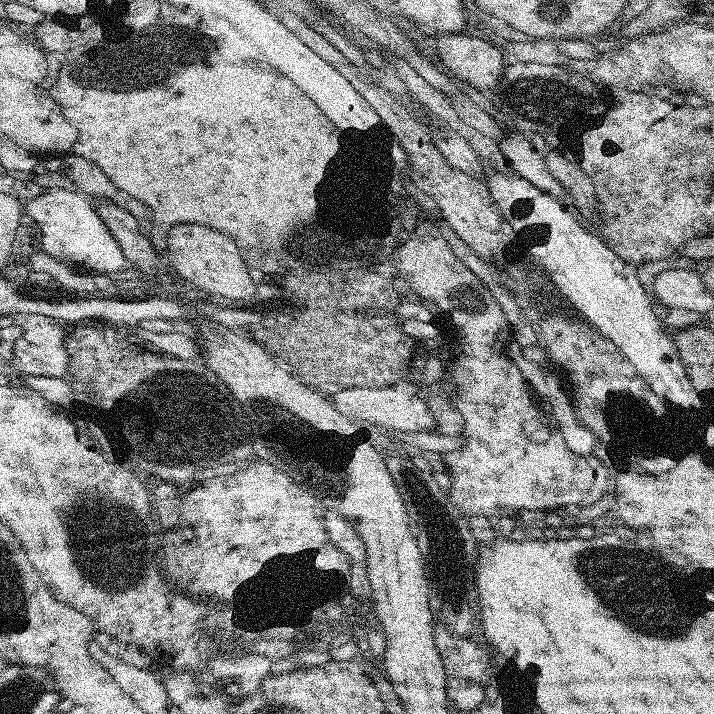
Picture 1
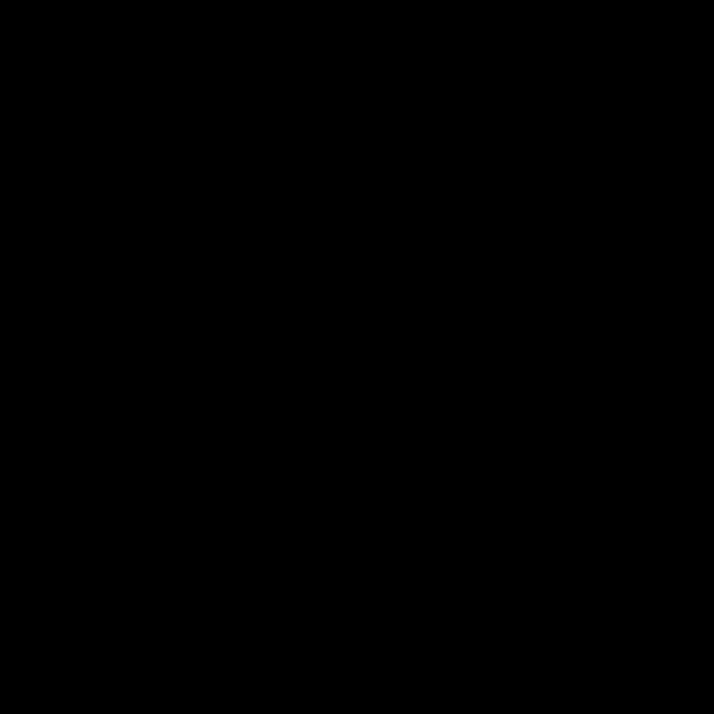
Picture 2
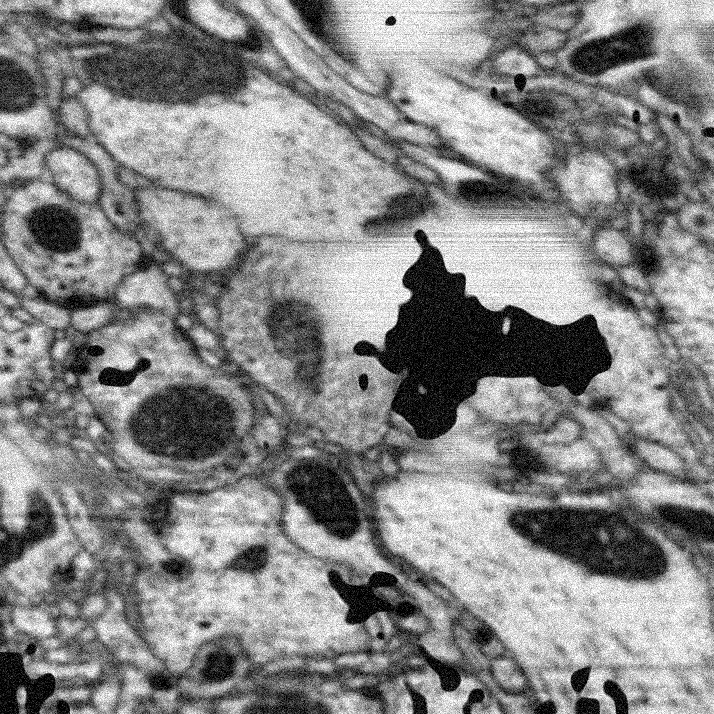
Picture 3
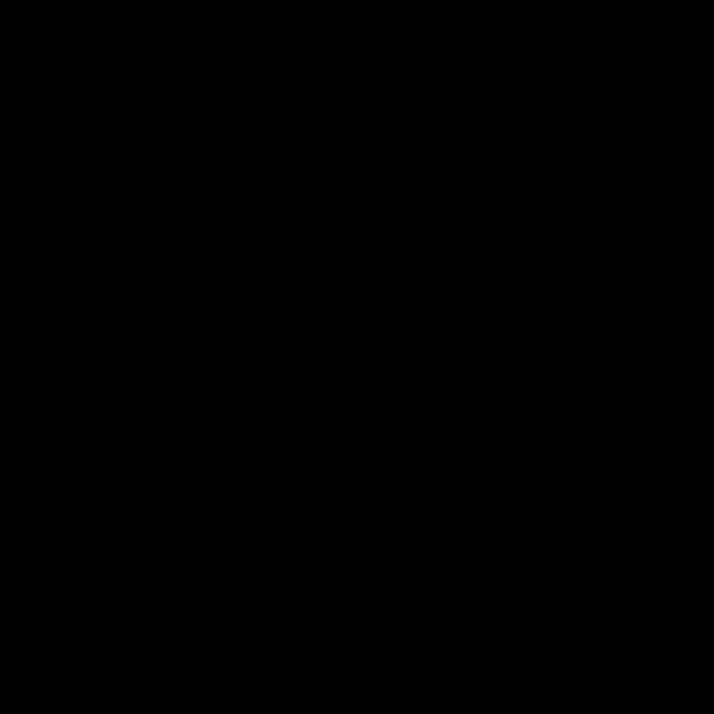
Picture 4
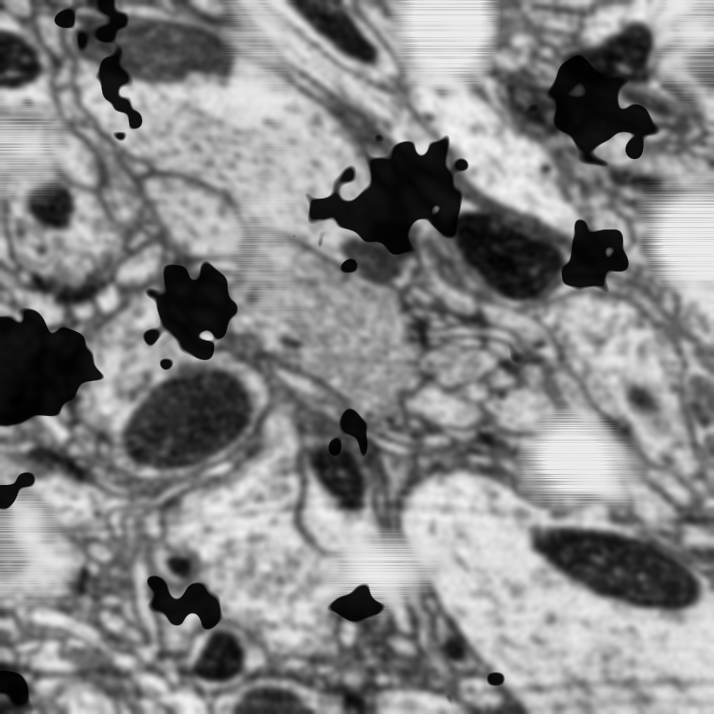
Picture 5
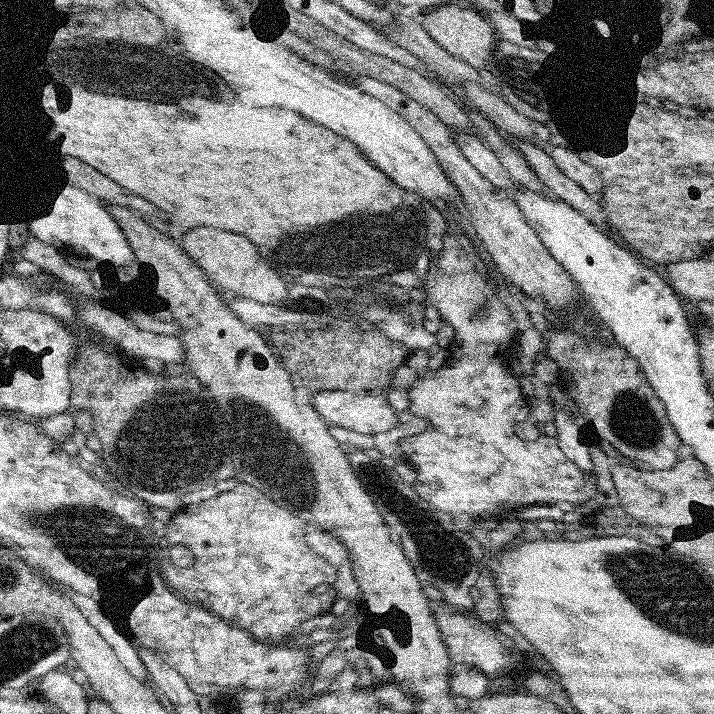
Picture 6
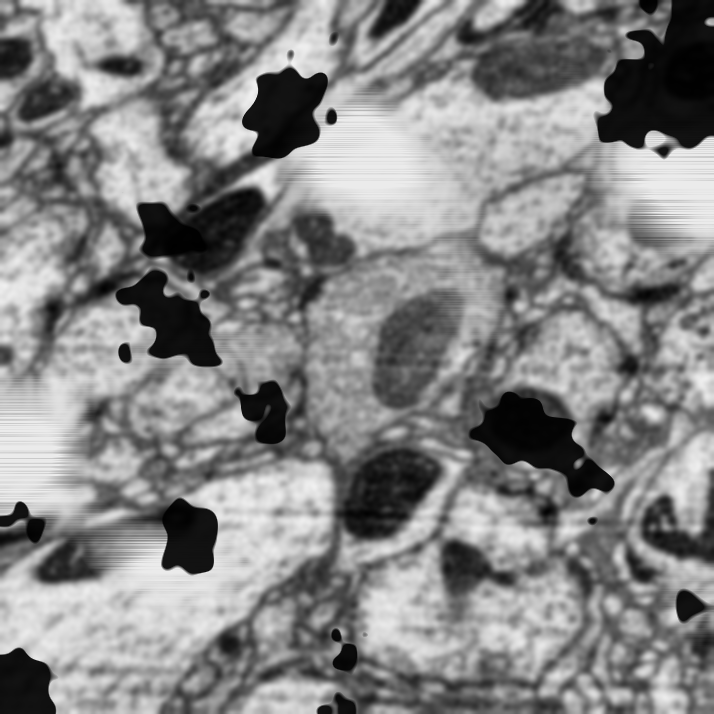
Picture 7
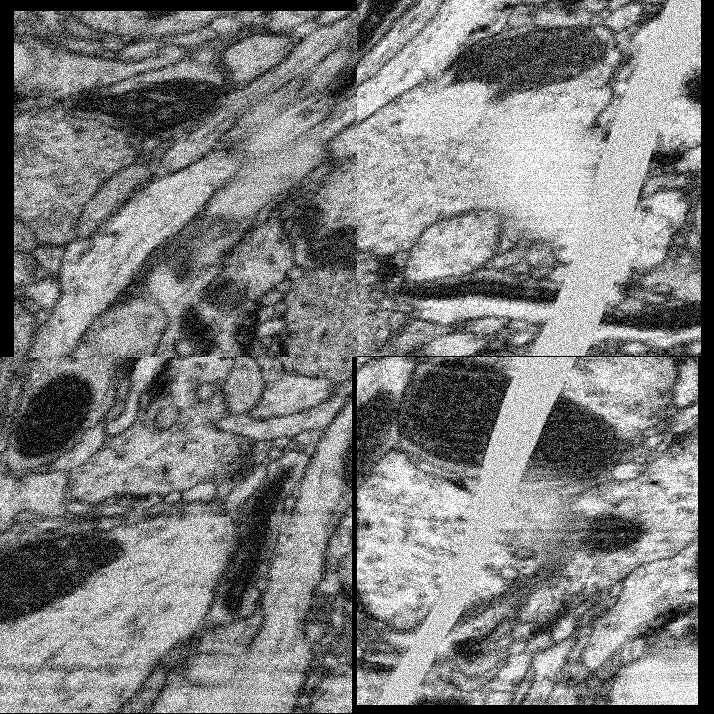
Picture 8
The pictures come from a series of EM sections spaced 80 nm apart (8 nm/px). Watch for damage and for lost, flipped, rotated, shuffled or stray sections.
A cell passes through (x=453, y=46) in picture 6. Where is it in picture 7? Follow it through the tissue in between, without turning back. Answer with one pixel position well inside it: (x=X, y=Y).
(x=246, y=26)

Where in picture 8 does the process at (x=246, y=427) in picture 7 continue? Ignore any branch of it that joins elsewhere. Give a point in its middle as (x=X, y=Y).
(x=280, y=394)

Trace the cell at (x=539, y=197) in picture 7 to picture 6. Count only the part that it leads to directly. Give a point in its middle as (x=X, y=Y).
(x=225, y=256)

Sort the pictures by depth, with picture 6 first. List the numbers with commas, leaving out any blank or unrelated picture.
6, 1, 8, 5, 3, 7

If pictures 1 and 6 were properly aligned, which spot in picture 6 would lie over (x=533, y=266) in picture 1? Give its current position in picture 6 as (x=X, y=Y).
(x=552, y=266)

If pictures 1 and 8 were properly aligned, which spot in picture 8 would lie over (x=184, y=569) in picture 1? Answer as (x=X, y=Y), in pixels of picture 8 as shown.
(x=517, y=565)

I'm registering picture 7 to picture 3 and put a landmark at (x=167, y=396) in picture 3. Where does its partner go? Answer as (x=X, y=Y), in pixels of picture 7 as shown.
(x=544, y=394)

